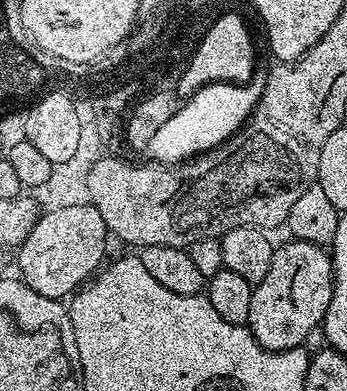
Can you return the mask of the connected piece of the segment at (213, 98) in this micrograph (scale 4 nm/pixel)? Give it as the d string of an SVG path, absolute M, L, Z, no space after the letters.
M254 74L244 84L208 84L199 88L179 105L172 118L158 127L150 138L147 155L162 164L177 164L180 160L223 144L252 115L265 86L266 75Z

